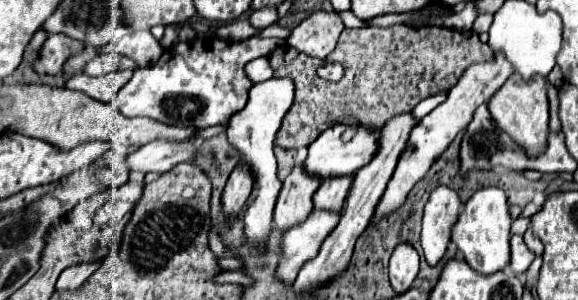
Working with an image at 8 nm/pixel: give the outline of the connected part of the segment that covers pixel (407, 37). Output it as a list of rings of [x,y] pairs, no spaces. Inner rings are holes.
[[[394,24],[388,28],[346,28],[340,34],[338,46],[326,56],[326,60],[310,58],[284,44],[274,52],[274,56],[270,56],[270,66],[274,68],[276,78],[290,76],[294,80],[296,100],[282,120],[276,144],[282,148],[306,148],[326,128],[342,122],[382,128],[390,118],[414,110],[420,100],[434,96],[440,90],[450,90],[470,64],[492,60],[492,56],[492,48],[482,44],[476,32],[438,26],[412,28],[406,24]],[[324,62],[340,62],[344,66],[340,82],[318,78],[316,68]]]

